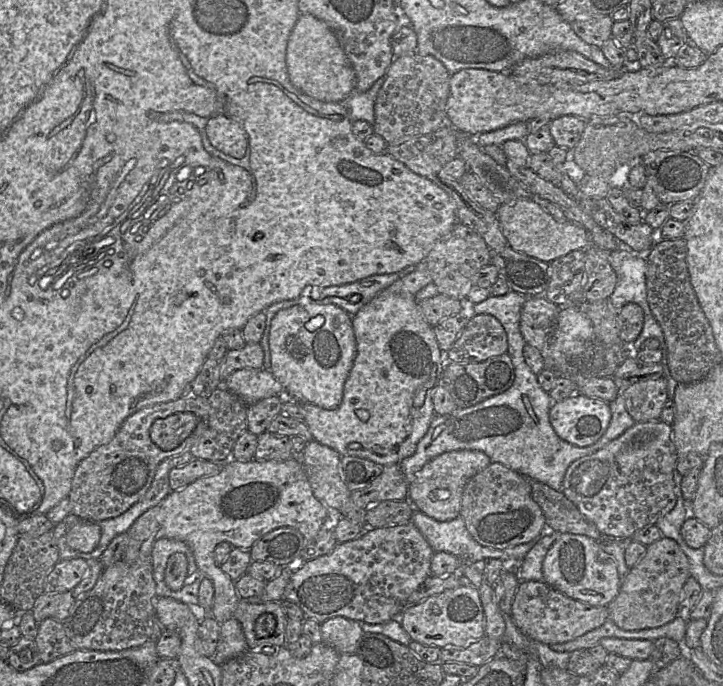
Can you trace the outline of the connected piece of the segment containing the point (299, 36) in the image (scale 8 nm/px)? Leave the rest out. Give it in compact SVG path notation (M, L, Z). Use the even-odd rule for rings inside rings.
M299 14L287 42L286 67L293 86L321 102L346 102L355 91L354 70L335 33L311 14Z

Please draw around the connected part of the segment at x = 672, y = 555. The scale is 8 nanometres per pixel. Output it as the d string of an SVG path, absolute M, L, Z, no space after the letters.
M662 536L647 546L645 554L623 578L618 595L607 605L608 618L626 631L656 628L673 621L680 614L683 586L689 576L686 554L676 541Z

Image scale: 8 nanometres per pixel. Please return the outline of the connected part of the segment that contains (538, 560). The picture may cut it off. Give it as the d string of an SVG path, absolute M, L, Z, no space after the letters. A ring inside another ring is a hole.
M546 530L519 564L518 577L520 581L542 581L543 561L550 547L561 534L557 531Z

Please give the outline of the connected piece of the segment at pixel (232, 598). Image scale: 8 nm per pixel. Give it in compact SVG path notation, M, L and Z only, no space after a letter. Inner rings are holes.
M294 457L284 461L248 462L228 460L220 472L215 475L201 477L186 487L171 491L161 502L163 510L163 524L159 530L159 537L166 537L183 541L192 550L198 570L202 576L209 578L214 586L214 599L210 615L221 624L221 633L213 662L221 666L229 659L236 657L249 648L240 623L233 617L233 613L241 599L237 593L235 581L221 570L214 558L214 550L221 542L229 542L233 547L250 550L253 544L262 536L274 529L293 527L305 538L305 541L314 539L325 519L329 509L313 494L303 465Z

